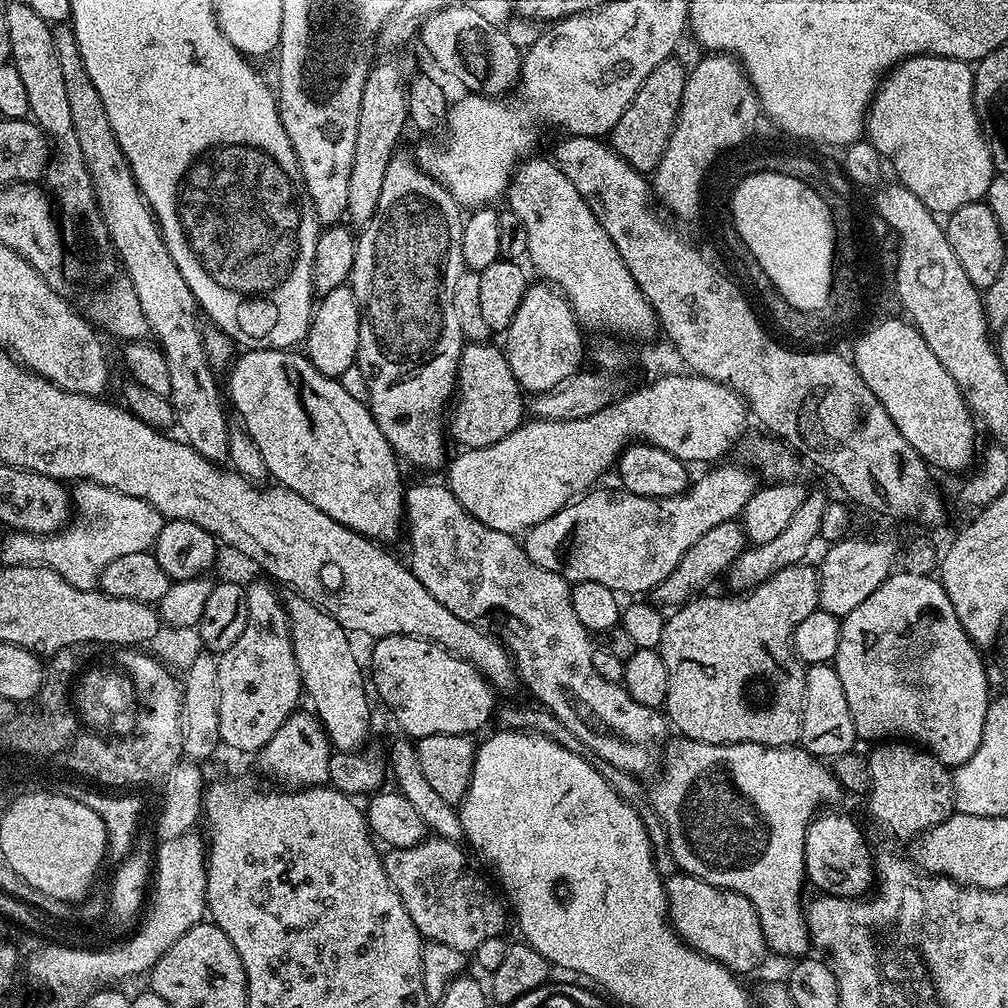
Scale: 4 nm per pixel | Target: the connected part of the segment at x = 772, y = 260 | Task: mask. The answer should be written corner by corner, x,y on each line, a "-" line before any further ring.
755,172
744,177
730,193
730,214
739,220
744,239
760,257
769,276
780,285
788,300
802,308
821,304
828,287
831,232
824,205
794,180

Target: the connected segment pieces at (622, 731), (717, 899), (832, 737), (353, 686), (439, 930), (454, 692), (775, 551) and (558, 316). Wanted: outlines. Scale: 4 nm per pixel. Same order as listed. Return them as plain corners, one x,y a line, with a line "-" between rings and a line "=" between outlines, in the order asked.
443,483
416,484
413,488
411,485
405,491
404,524
406,525
406,536
408,532
408,556
406,555
406,563
418,578
418,582
422,582
422,586
426,586
426,590
430,590
430,594
434,594
434,598
438,598
438,602
442,602
442,606
446,606
446,610
452,611
453,614
458,614
458,618
462,618
471,624
481,625
488,630
494,629
500,643
511,652
519,679
522,681
522,684
525,684
532,691
532,696
536,699
533,701
539,707
550,714
554,714
554,718
558,718
558,722
562,722
562,726
566,726
566,730
570,730
570,734
574,734
574,738
578,738
580,745
585,749
589,748
593,752
594,755
592,756
596,760
604,760
610,766
614,766
623,772
628,772
631,776
637,778
643,778
647,772
653,771
652,773
655,773
657,771
658,765
661,763
662,757
666,752
666,741
664,742
664,739
667,738
668,732
670,733
669,721
666,719
663,711
634,702
634,698
630,698
630,694
625,690
623,683
606,682
606,678
602,678
602,674
598,674
598,670
594,670
594,662
592,661
593,637
582,626
582,622
578,622
578,614
574,614
572,584
569,581
563,580
558,574
554,574
534,562
530,562
530,558
524,552
523,543
515,535
503,532
502,530
494,530
490,526
478,522
478,518
471,516
460,505
458,498
454,498
454,494
=
675,874
668,876
668,922
677,936
695,952
725,964
737,974
752,972
767,956
770,949
762,932
762,922
754,906
742,894
702,882
697,876
=
831,663
810,664
804,669
804,677
806,694
799,747
817,758
835,758
851,752
857,738
854,718
850,714
850,702
846,702
846,693
842,690
842,681
835,667
=
288,594
283,597
282,603
292,631
300,682
307,699
308,696
312,699
311,707
316,719
324,725
324,732
335,751
355,752
363,749
368,727
372,724
372,708
368,705
370,688
366,683
365,669
364,672
360,669
360,660
352,649
353,637
329,612
324,612
305,596
=
432,834
418,846
388,848
382,859
386,878
390,878
394,890
398,890
398,898
402,898
402,906
406,906
406,914
410,914
410,922
414,922
421,937
425,941
442,942
442,946
454,946
454,950
472,954
478,946
482,946
482,942
486,942
486,938
501,935
505,931
504,923
510,920
510,916
505,901
499,895
496,897
491,886
468,865
468,856
460,847
455,840
443,840
=
382,636
373,644
376,645
372,648
370,680
375,695
377,692
384,699
403,735
409,738
430,734
472,736
491,718
492,711
493,716
497,711
497,693
485,676
473,664
442,646
417,636
=
809,491
806,502
802,502
802,507
790,518
786,530
778,534
778,538
770,538
770,542
749,546
744,549
742,555
730,565
726,573
729,589
751,590
762,582
766,582
778,570
782,570
791,564
798,564
809,559
808,551
812,548
812,543
817,542
820,535
819,526
822,525
822,514
825,513
826,506
830,501
830,496
824,492
=
547,282
536,283
526,290
526,294
522,298
522,306
518,306
518,314
514,314
514,322
510,322
506,335
503,337
503,339
505,338
504,344
502,343
503,354
510,362
510,370
514,374
514,378
520,383
521,389
528,394
549,392
551,388
558,387
566,378
581,371
583,364
580,363
584,360
584,339
586,339
564,293

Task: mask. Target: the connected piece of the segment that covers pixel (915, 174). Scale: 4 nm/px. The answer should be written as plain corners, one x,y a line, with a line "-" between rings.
911,56
908,60
903,60
901,64
897,64
891,72
885,75
880,87
876,90
876,95
872,97
868,110
866,117
867,139
887,163
888,160
892,163
892,168
896,171
895,179
903,184
906,190
910,190
910,194
914,194
914,198
921,200
933,214
947,214
967,204
983,201
988,195
988,187
994,175
992,155
988,149
988,142
985,140
983,132
980,131
980,119
976,117
976,107
972,97
974,94
973,75
973,65
962,60
951,60
941,56

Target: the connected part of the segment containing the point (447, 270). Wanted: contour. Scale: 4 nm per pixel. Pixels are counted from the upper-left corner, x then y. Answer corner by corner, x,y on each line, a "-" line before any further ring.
393,154
390,158
390,166
386,166
386,178
382,182
382,194
378,198
378,210
374,210
374,214
371,218
368,219
368,223
363,225
362,231
364,233
359,233
357,242
356,242
356,253
354,254
354,266
352,267
352,274
350,277
350,287
354,298
358,302
358,306
361,308
360,313
360,329
358,330
358,354
356,355
355,367
360,368
360,372
364,375
364,388
368,391
368,396
366,395
366,403
369,410
372,411
372,417
374,422
378,422
378,426
382,430
382,434
386,438
386,442
390,442
390,446
394,451
396,451
397,457
405,465
413,464
416,468
440,468
443,469
446,464
446,456
444,460
444,436
446,440
446,409
449,407
450,401
456,390
456,371
460,365
460,355
465,346
465,338
462,334
462,326
458,326
458,313
454,310
454,286
458,283
458,278
466,271
464,267
464,259
462,258
462,230
464,229
465,217
462,215
462,209
455,200
455,198
450,194
450,190
446,190
446,186
442,186
439,182
434,179
432,176
428,175
423,168
420,167
419,163
415,159
412,160
408,156
400,156
401,154

